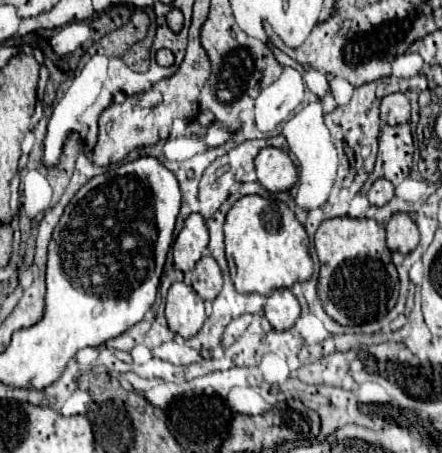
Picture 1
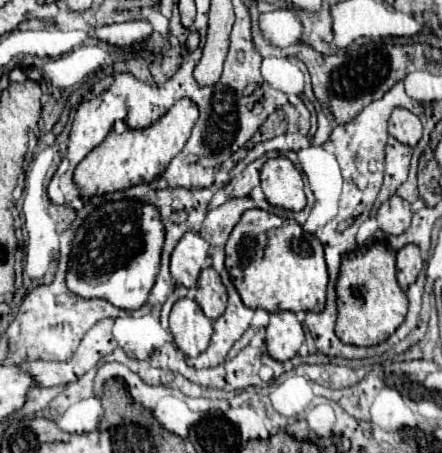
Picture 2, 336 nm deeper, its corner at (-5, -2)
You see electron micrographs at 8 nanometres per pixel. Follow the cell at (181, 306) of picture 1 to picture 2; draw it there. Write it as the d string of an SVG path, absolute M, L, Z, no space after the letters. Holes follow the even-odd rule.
M180 298L170 312L170 333L186 356L198 356L208 348L212 320L204 316L196 300Z

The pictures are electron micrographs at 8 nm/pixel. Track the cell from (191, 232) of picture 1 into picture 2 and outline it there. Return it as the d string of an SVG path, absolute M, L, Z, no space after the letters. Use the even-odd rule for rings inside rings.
M186 232L170 258L172 278L186 288L194 288L200 270L204 268L206 262L208 262L208 242L196 232Z

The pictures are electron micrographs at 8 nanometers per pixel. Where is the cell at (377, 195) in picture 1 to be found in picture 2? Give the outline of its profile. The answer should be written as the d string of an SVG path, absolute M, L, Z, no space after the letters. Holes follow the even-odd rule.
M390 196L376 214L378 226L384 234L402 234L406 230L406 226L410 226L410 204L406 200L402 200L400 196Z

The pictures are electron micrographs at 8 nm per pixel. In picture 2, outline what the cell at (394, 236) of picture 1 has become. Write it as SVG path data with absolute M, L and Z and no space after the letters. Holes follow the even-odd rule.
M406 244L404 248L398 250L398 256L396 256L396 270L398 270L398 284L402 288L408 288L418 272L422 270L422 254L420 254L420 248L416 244Z

